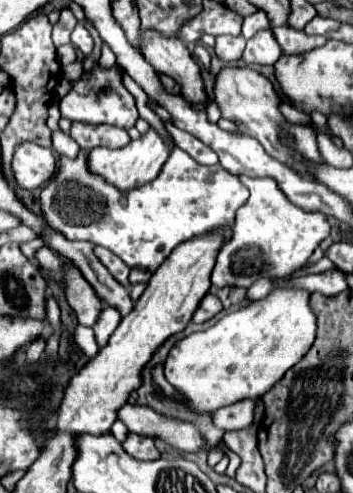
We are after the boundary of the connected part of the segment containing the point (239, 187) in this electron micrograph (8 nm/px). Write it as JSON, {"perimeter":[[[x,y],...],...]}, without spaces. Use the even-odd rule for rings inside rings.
{"perimeter":[[[179,148],[171,152],[169,160],[163,164],[159,176],[153,182],[125,192],[115,190],[115,186],[109,186],[97,174],[91,174],[91,170],[87,170],[87,150],[79,150],[77,158],[59,156],[55,178],[51,178],[51,182],[47,182],[47,186],[41,190],[39,204],[49,228],[59,230],[59,234],[63,234],[67,240],[93,242],[117,254],[127,266],[143,266],[155,272],[177,244],[197,234],[223,230],[225,236],[231,236],[231,222],[235,220],[235,212],[247,202],[247,198],[249,190],[239,182],[237,176],[229,174],[219,164],[201,166]]]}

